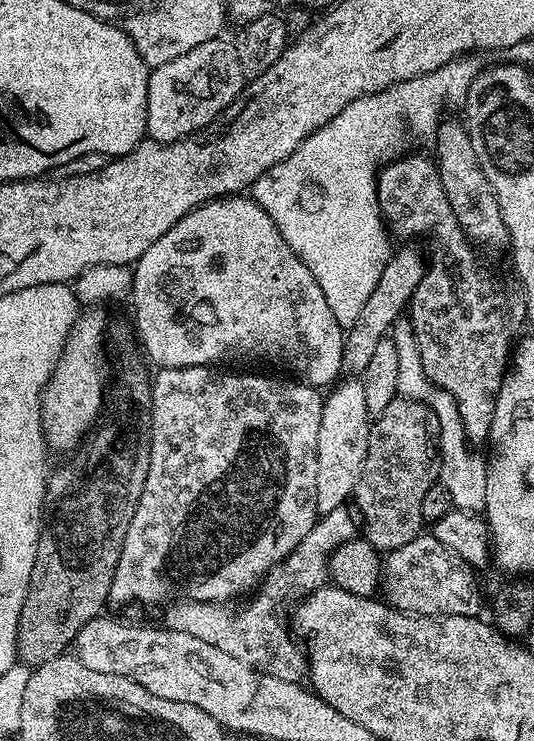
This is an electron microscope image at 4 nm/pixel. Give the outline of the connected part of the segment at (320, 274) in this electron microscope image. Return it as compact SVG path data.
M476 58L454 59L446 68L439 68L425 76L399 80L394 86L384 88L381 92L350 102L350 106L346 106L342 114L307 136L298 150L294 150L294 154L270 166L266 174L252 183L251 199L262 206L266 214L270 214L282 238L286 238L286 246L290 246L290 250L298 254L306 270L314 274L318 286L322 286L322 294L326 294L326 306L330 306L334 318L338 318L341 328L345 330L351 328L358 314L362 314L366 298L374 294L374 286L378 286L378 278L382 278L382 270L394 251L393 245L388 245L390 233L384 217L380 215L376 177L383 165L397 159L407 149L404 147L408 144L408 128L412 132L421 132L428 138L435 137L448 100L455 100L456 105L460 106L468 99L470 86L482 70L482 64L472 59Z

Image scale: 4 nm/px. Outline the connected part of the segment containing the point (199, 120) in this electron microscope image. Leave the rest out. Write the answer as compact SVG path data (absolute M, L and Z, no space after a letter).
M217 38L194 46L186 54L151 69L148 78L148 131L159 144L199 133L207 129L224 109L244 91L246 77L238 62L235 43Z

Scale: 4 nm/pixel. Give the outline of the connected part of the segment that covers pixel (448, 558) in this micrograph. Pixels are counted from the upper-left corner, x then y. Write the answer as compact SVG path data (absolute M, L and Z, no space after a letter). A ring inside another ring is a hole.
M421 534L383 557L382 596L397 612L410 612L414 616L480 616L476 576L474 569L458 558L454 550L442 546L430 534Z

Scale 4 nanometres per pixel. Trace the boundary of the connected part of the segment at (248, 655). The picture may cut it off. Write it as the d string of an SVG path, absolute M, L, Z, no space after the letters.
M351 507L330 510L326 518L317 519L310 534L298 542L296 549L281 564L275 564L269 570L255 589L249 604L242 605L235 612L232 606L224 602L211 604L197 600L177 600L163 609L163 623L170 630L194 634L194 638L202 638L202 642L210 642L218 646L218 650L234 654L238 662L246 662L246 666L255 672L265 672L267 676L282 678L286 682L303 681L308 674L308 657L301 645L299 648L292 641L293 633L286 623L286 613L301 598L329 583L328 560L332 552L342 542L357 539L357 536L358 520Z

